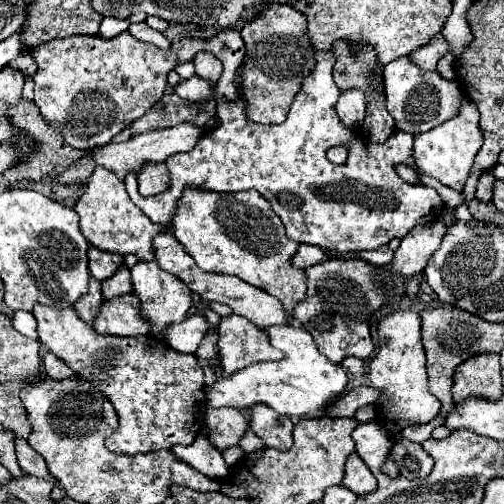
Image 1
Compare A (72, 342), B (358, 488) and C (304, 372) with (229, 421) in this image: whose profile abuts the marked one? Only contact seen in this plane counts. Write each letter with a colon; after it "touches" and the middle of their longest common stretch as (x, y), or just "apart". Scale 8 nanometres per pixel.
A: touches (205, 416)
B: apart
C: touches (225, 406)

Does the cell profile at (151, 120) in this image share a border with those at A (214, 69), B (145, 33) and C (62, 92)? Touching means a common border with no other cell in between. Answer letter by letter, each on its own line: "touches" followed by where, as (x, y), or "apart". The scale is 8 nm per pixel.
A: apart
B: apart
C: touches (148, 109)

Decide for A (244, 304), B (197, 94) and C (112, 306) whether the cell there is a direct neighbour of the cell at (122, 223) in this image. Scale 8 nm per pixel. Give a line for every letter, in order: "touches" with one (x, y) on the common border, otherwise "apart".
A: touches (152, 245)
B: apart
C: apart

